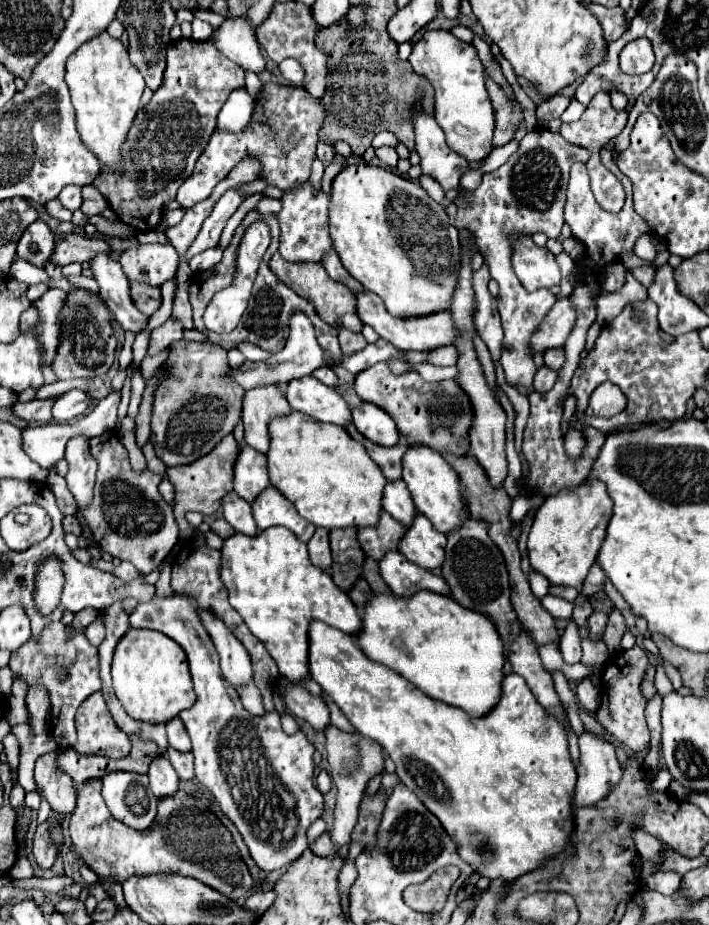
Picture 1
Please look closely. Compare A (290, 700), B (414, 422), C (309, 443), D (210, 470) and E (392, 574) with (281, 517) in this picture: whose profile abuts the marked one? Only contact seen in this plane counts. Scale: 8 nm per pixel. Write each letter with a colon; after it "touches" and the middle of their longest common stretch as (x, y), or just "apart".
A: touches (286, 528)
B: apart
C: touches (293, 505)
D: apart
E: apart

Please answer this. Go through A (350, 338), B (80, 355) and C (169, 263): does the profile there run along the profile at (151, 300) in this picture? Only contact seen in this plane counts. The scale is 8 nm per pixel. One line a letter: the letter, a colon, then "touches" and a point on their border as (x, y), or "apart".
A: apart
B: apart
C: touches (146, 283)

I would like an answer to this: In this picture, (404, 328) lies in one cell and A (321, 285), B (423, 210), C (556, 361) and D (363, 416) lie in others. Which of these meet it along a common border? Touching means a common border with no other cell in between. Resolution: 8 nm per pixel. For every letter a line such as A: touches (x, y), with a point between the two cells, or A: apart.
A: touches (356, 311)
B: touches (393, 314)
C: apart
D: apart

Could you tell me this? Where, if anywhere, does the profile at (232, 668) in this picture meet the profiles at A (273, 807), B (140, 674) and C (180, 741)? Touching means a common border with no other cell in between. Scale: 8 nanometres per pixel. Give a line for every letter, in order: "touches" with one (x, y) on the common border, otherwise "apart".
A: touches (215, 649)
B: apart
C: apart

